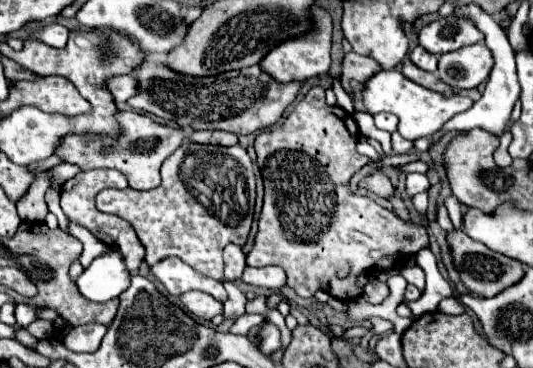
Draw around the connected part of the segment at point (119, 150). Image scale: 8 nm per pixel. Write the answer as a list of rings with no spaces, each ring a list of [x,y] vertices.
[[[119,111],[117,119],[121,121],[121,127],[125,129],[125,133],[117,141],[113,141],[109,137],[71,135],[65,141],[61,141],[61,149],[57,149],[57,155],[63,157],[67,163],[79,165],[83,171],[99,169],[99,167],[117,169],[127,177],[129,187],[133,187],[133,189],[157,187],[161,183],[161,177],[159,177],[161,163],[185,141],[187,133],[183,129],[159,125],[151,117],[135,113],[135,111]]]

